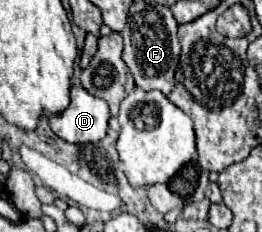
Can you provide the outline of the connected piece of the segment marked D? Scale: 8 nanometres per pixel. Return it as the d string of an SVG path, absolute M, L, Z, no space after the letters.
M72 85L70 105L62 113L54 113L54 117L48 117L52 131L58 137L66 139L68 143L98 143L106 135L108 119L110 119L110 111L106 101L102 101L102 97L90 95L82 85Z

